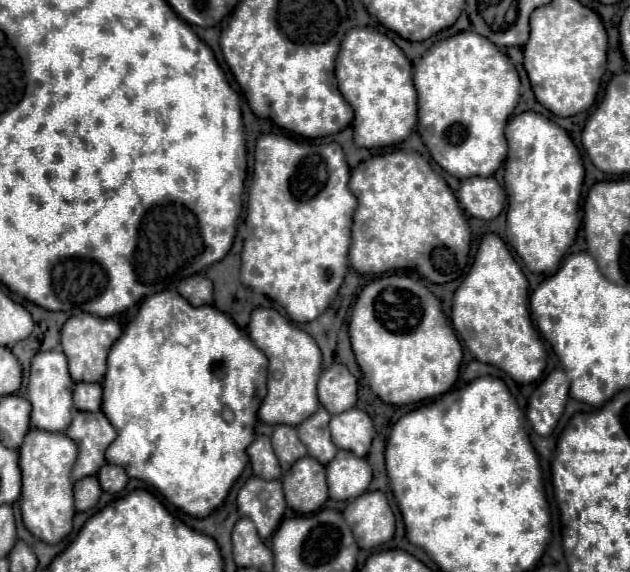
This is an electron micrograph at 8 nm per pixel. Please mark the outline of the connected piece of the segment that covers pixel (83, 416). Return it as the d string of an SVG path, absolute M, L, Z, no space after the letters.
M74 412L74 420L66 430L80 450L72 468L72 478L86 478L96 474L104 464L104 450L116 438L116 430L102 412Z

